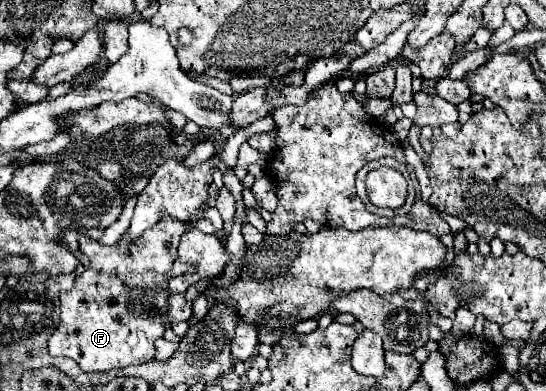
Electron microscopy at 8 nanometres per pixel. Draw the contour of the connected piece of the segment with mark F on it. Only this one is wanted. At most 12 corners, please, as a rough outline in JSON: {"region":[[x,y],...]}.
{"region":[[189,224],[135,242],[79,234],[51,356],[83,372],[155,358]]}

